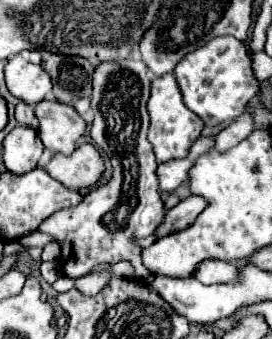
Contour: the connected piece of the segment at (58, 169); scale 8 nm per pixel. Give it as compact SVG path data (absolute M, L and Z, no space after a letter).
M84 143L72 155L54 155L46 171L64 183L64 187L80 191L94 187L100 181L104 173L104 161L94 145Z

